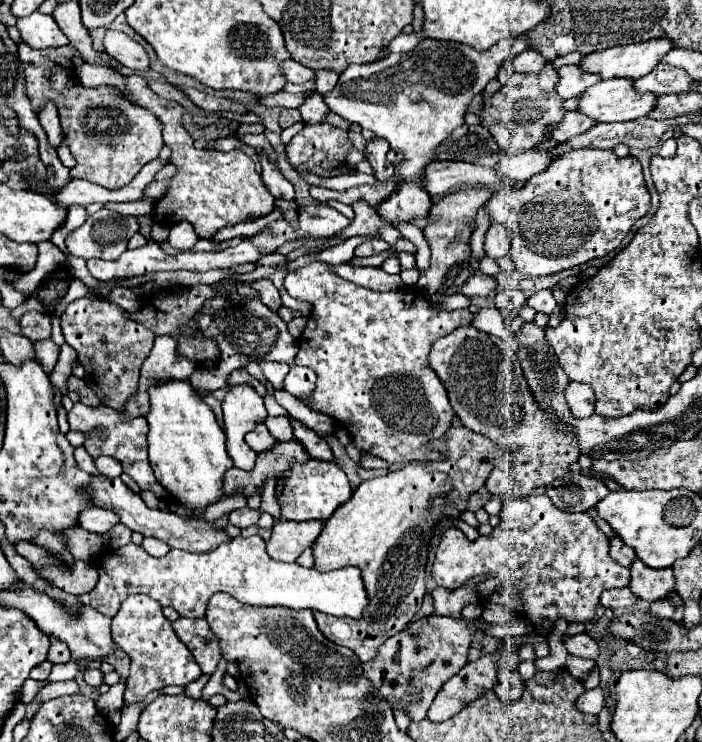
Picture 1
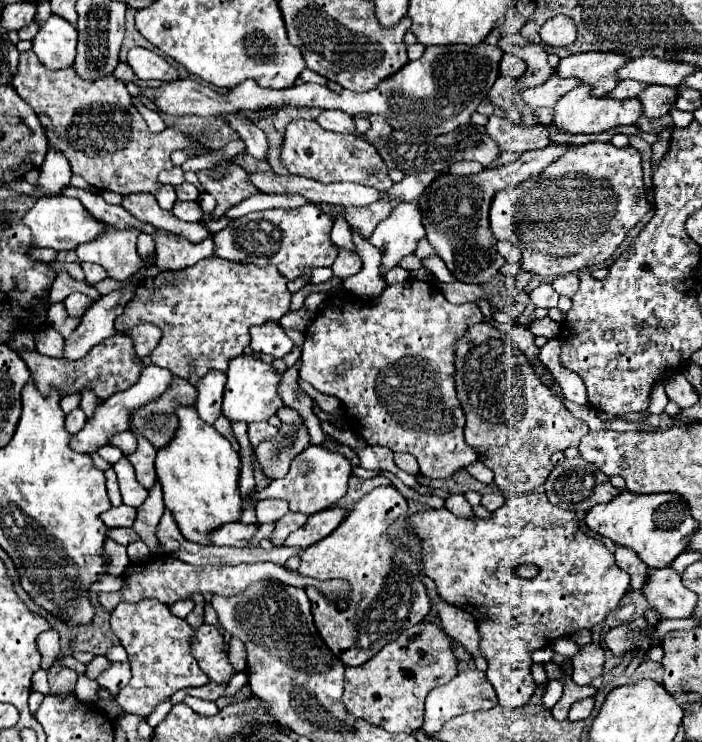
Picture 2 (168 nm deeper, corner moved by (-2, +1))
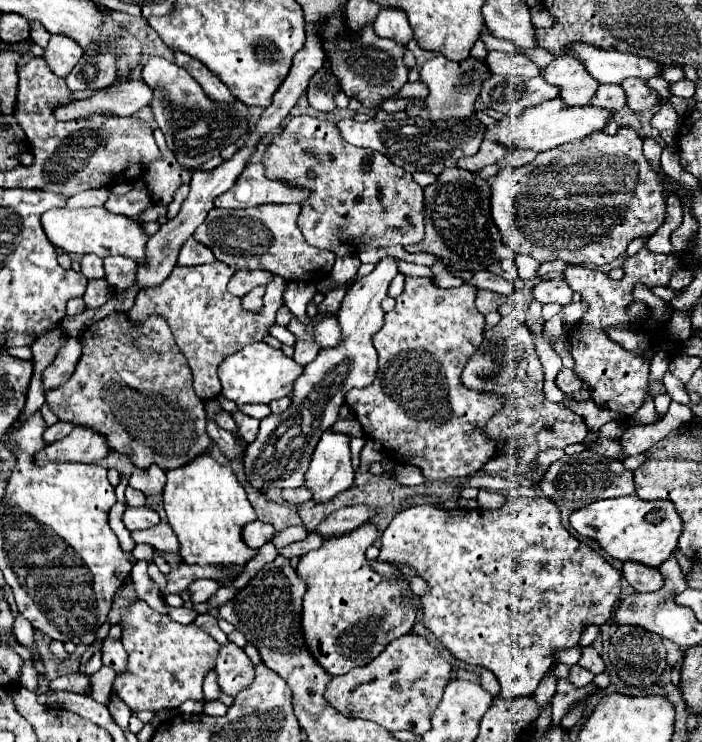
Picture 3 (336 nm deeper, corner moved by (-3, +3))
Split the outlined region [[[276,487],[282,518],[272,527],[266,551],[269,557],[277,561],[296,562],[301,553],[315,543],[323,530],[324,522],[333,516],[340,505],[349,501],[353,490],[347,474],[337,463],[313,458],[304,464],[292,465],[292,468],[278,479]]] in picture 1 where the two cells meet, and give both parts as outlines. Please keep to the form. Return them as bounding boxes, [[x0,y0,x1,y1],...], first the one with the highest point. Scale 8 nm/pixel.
[[276,458,353,522],[266,518,323,562]]

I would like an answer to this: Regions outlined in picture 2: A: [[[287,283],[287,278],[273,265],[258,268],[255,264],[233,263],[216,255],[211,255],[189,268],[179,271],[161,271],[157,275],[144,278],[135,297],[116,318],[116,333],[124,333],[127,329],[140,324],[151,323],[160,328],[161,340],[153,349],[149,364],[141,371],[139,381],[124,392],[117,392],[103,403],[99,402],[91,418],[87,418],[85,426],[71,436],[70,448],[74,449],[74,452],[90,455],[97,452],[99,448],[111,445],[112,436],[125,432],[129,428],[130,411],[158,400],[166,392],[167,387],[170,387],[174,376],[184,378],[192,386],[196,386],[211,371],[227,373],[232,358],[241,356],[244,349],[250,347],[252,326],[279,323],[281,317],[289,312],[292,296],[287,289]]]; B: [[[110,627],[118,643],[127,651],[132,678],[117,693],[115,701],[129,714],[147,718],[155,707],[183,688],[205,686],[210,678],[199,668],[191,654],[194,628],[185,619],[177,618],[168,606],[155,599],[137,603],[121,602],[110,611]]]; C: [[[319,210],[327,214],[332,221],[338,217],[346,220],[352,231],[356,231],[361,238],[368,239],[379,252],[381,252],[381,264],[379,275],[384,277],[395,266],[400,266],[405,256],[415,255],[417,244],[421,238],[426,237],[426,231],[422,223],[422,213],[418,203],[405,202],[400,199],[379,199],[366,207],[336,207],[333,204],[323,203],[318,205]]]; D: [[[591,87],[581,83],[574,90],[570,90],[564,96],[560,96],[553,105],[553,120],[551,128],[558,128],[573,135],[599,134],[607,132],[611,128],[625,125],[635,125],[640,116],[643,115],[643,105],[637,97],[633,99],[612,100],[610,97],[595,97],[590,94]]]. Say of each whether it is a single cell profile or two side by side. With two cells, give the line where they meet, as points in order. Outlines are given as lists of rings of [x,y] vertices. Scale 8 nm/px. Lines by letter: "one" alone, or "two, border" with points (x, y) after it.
A: two, border (149, 363), (166, 367), (174, 375)
B: one
C: two, border (402, 202), (373, 230), (368, 239)
D: one

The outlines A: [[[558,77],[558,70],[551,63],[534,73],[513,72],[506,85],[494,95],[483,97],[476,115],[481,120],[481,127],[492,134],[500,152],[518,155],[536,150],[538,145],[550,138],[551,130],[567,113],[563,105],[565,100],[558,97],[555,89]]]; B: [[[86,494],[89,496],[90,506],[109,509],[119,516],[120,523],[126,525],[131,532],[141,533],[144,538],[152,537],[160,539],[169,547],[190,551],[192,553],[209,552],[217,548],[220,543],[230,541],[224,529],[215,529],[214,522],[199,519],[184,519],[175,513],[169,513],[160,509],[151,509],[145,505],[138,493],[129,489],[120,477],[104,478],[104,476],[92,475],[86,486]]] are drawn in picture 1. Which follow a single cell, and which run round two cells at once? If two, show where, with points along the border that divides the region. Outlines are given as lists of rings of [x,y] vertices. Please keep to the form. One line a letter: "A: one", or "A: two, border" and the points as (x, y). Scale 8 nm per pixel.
A: one
B: one

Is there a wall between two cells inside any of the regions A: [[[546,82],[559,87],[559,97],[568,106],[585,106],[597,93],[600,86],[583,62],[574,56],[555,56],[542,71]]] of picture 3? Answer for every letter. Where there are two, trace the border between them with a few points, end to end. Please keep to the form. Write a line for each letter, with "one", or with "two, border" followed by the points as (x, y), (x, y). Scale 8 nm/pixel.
A: one

